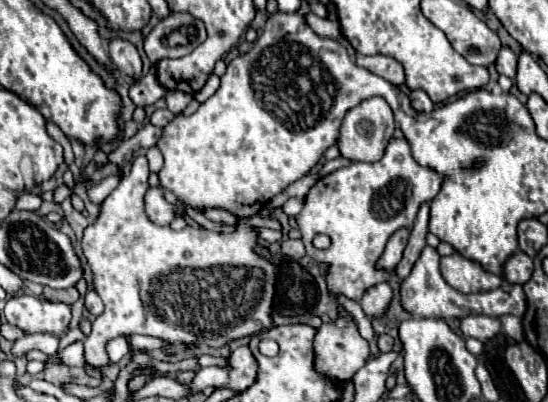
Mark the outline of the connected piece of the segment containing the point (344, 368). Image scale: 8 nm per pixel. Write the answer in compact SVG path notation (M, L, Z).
M340 308L340 318L330 324L322 324L318 334L314 336L314 368L324 378L330 378L332 382L346 382L350 380L368 360L368 342L358 334L354 320L346 310Z

